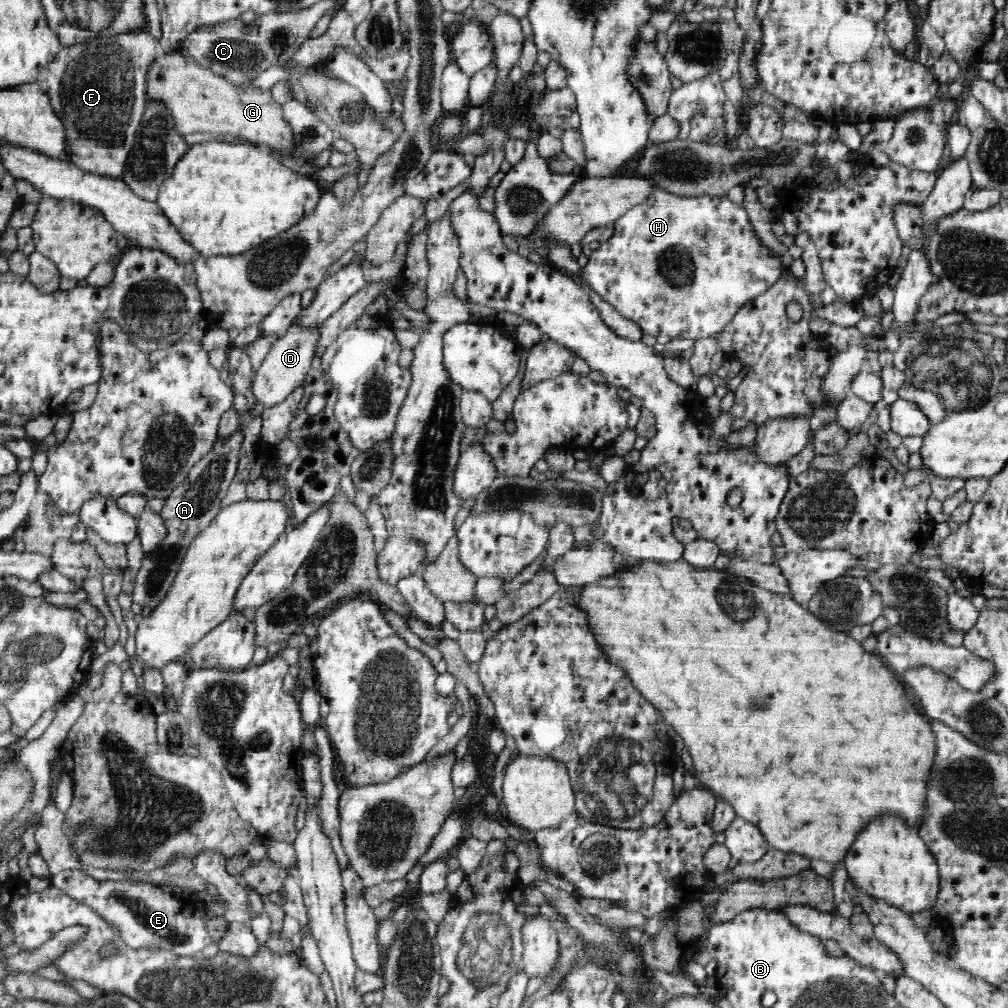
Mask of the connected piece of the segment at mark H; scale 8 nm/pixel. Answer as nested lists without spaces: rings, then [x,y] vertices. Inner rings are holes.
[[[656,189],[647,202],[632,208],[632,211],[616,220],[614,224],[614,236],[606,242],[600,243],[600,246],[592,251],[588,264],[583,269],[583,274],[577,281],[580,286],[592,283],[592,287],[602,295],[602,299],[612,304],[624,318],[629,318],[633,323],[636,323],[641,328],[643,334],[652,334],[652,336],[656,337],[660,336],[660,334],[666,334],[671,339],[692,338],[692,340],[698,340],[704,337],[714,337],[719,332],[722,332],[741,306],[752,300],[753,296],[762,295],[776,280],[780,279],[785,268],[784,264],[782,264],[783,258],[781,252],[777,248],[776,252],[774,252],[774,248],[772,250],[772,247],[763,243],[763,240],[756,234],[756,229],[752,225],[747,210],[740,204],[731,202],[726,195],[680,197],[661,189]]]

